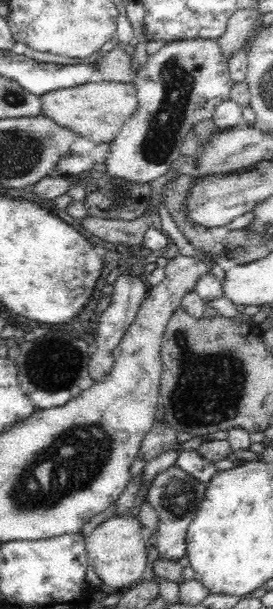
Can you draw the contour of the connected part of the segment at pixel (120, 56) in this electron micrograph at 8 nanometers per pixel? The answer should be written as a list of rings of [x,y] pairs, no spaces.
[[[122,45],[106,52],[97,63],[103,82],[114,81],[115,83],[135,85],[135,76],[131,65],[131,55],[126,53],[125,47]]]

